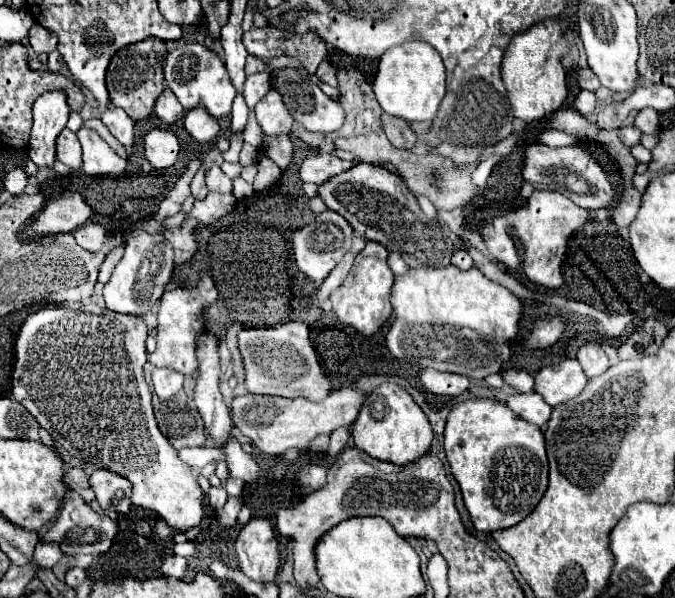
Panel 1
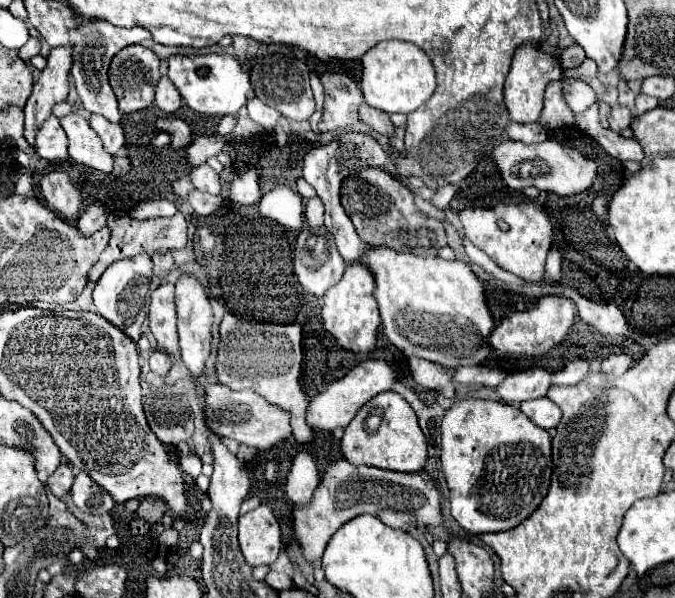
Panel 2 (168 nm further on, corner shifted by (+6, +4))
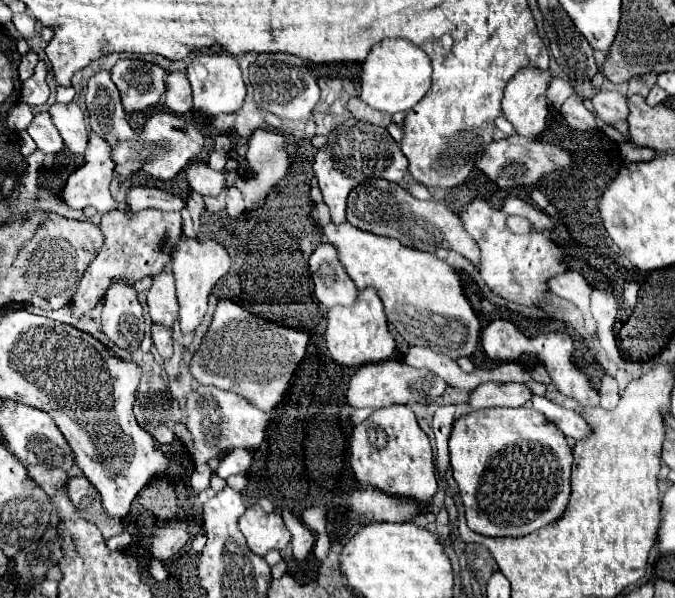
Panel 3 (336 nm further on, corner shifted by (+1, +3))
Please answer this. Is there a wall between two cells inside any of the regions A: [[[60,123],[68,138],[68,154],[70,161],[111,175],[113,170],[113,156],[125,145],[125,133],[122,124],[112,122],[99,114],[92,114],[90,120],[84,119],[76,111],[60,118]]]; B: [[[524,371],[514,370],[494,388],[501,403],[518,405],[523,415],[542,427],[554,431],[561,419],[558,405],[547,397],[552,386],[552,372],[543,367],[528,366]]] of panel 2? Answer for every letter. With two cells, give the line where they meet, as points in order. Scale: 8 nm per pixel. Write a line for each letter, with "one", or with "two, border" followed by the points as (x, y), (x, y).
A: two, border (89, 121), (89, 126), (112, 156)
B: two, border (546, 396), (523, 400), (518, 405)

